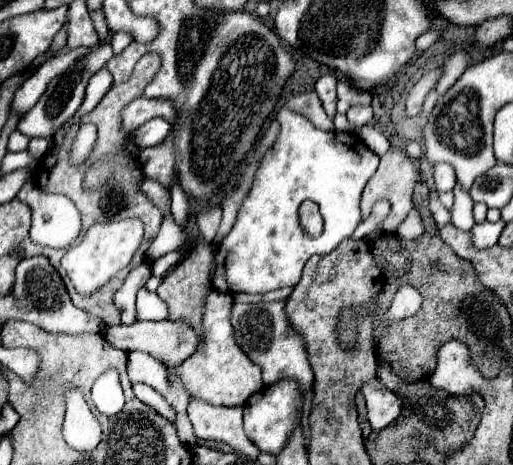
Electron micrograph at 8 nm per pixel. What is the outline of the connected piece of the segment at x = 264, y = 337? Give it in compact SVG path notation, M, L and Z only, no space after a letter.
M233 302L231 308L231 324L235 332L235 342L239 348L263 368L263 382L265 384L277 384L279 380L299 380L299 388L303 388L303 400L313 384L313 372L307 362L307 354L303 348L303 342L289 326L283 302L259 302L259 304L239 304Z

